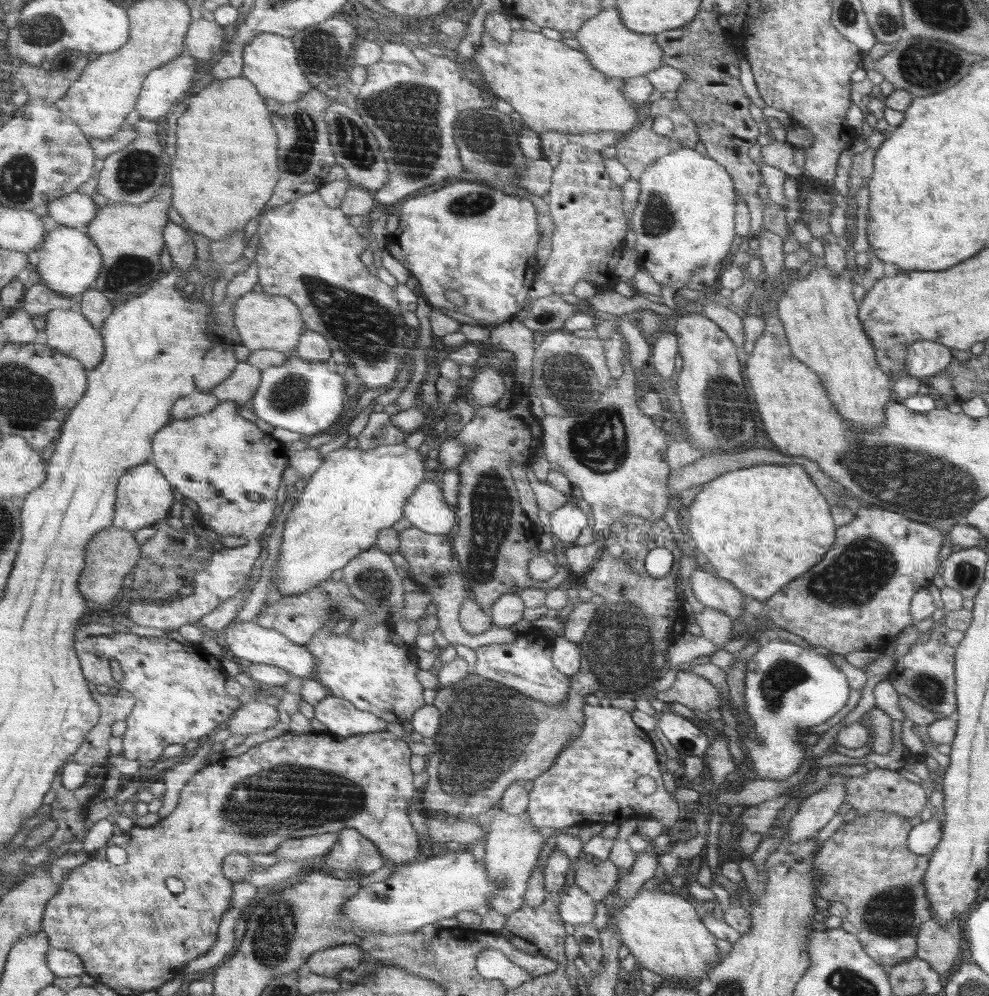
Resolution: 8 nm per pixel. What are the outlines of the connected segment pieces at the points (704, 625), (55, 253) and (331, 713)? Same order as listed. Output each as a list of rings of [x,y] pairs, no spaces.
[[[705,607],[695,619],[701,628],[701,636],[712,640],[719,648],[732,640],[734,620],[722,610]]]
[[[60,224],[48,234],[46,242],[38,249],[42,257],[38,270],[42,283],[48,284],[63,296],[81,298],[103,274],[104,253],[88,233],[87,226],[79,228]]]
[[[328,695],[314,706],[314,718],[326,726],[327,733],[347,737],[386,731],[388,722],[379,715],[360,710],[343,698]]]

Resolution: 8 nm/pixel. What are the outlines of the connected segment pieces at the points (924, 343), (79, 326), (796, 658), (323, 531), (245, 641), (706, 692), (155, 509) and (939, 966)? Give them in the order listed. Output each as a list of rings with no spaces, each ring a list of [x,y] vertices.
[[[918,340],[906,349],[905,374],[928,378],[940,374],[952,361],[950,348],[932,340]]]
[[[80,309],[50,312],[45,333],[48,335],[48,346],[80,359],[90,372],[98,368],[107,356],[102,332]]]
[[[772,637],[762,643],[758,651],[750,657],[747,662],[745,674],[744,710],[750,716],[750,722],[754,724],[754,732],[760,738],[760,744],[746,737],[741,741],[740,747],[747,755],[750,762],[750,770],[756,775],[756,779],[769,779],[772,781],[782,781],[802,766],[804,754],[806,754],[806,742],[802,742],[802,734],[806,730],[826,722],[832,718],[838,710],[844,708],[844,700],[848,700],[848,682],[844,678],[844,673],[838,667],[832,666],[832,662],[824,656],[820,656],[812,649],[804,649],[799,645],[788,642],[786,639]]]
[[[404,440],[400,444],[380,445],[372,450],[362,450],[351,444],[329,452],[306,483],[304,492],[299,495],[296,506],[285,520],[280,555],[270,576],[275,589],[268,594],[264,607],[290,597],[292,593],[302,594],[315,588],[330,579],[334,570],[344,568],[355,557],[375,547],[383,529],[390,529],[394,522],[404,519],[404,504],[416,486],[436,476],[426,470],[424,460],[424,454],[408,447]]]
[[[255,620],[236,622],[228,625],[228,630],[223,631],[225,642],[233,652],[234,659],[248,662],[274,665],[288,671],[291,675],[304,680],[312,680],[316,672],[316,658],[306,650],[304,645],[290,642],[280,631],[260,626]]]
[[[678,671],[672,687],[666,692],[658,692],[658,700],[680,702],[695,712],[707,712],[720,708],[720,698],[716,687],[702,675]]]
[[[149,461],[130,470],[120,481],[118,490],[118,505],[114,525],[118,528],[133,531],[156,526],[160,521],[170,517],[170,508],[176,504],[175,486],[156,463]]]
[[[932,917],[919,930],[915,956],[930,963],[932,969],[948,975],[953,971],[956,956],[961,952],[962,925],[963,920],[958,917],[946,925],[942,925],[938,917]]]

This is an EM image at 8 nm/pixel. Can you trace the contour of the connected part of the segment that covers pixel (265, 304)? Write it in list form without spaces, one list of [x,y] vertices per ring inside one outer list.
[[[252,290],[236,302],[234,312],[236,329],[242,339],[241,345],[252,352],[265,349],[284,353],[294,351],[307,329],[297,304],[292,299],[274,294],[258,294]]]

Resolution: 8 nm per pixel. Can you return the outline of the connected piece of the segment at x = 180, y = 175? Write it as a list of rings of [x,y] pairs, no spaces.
[[[242,75],[213,81],[191,99],[188,112],[180,120],[178,160],[174,162],[170,175],[170,181],[176,186],[174,206],[194,232],[202,233],[212,241],[220,241],[230,233],[244,230],[244,224],[263,210],[270,200],[280,178],[276,158],[278,136],[262,98],[255,84]]]

